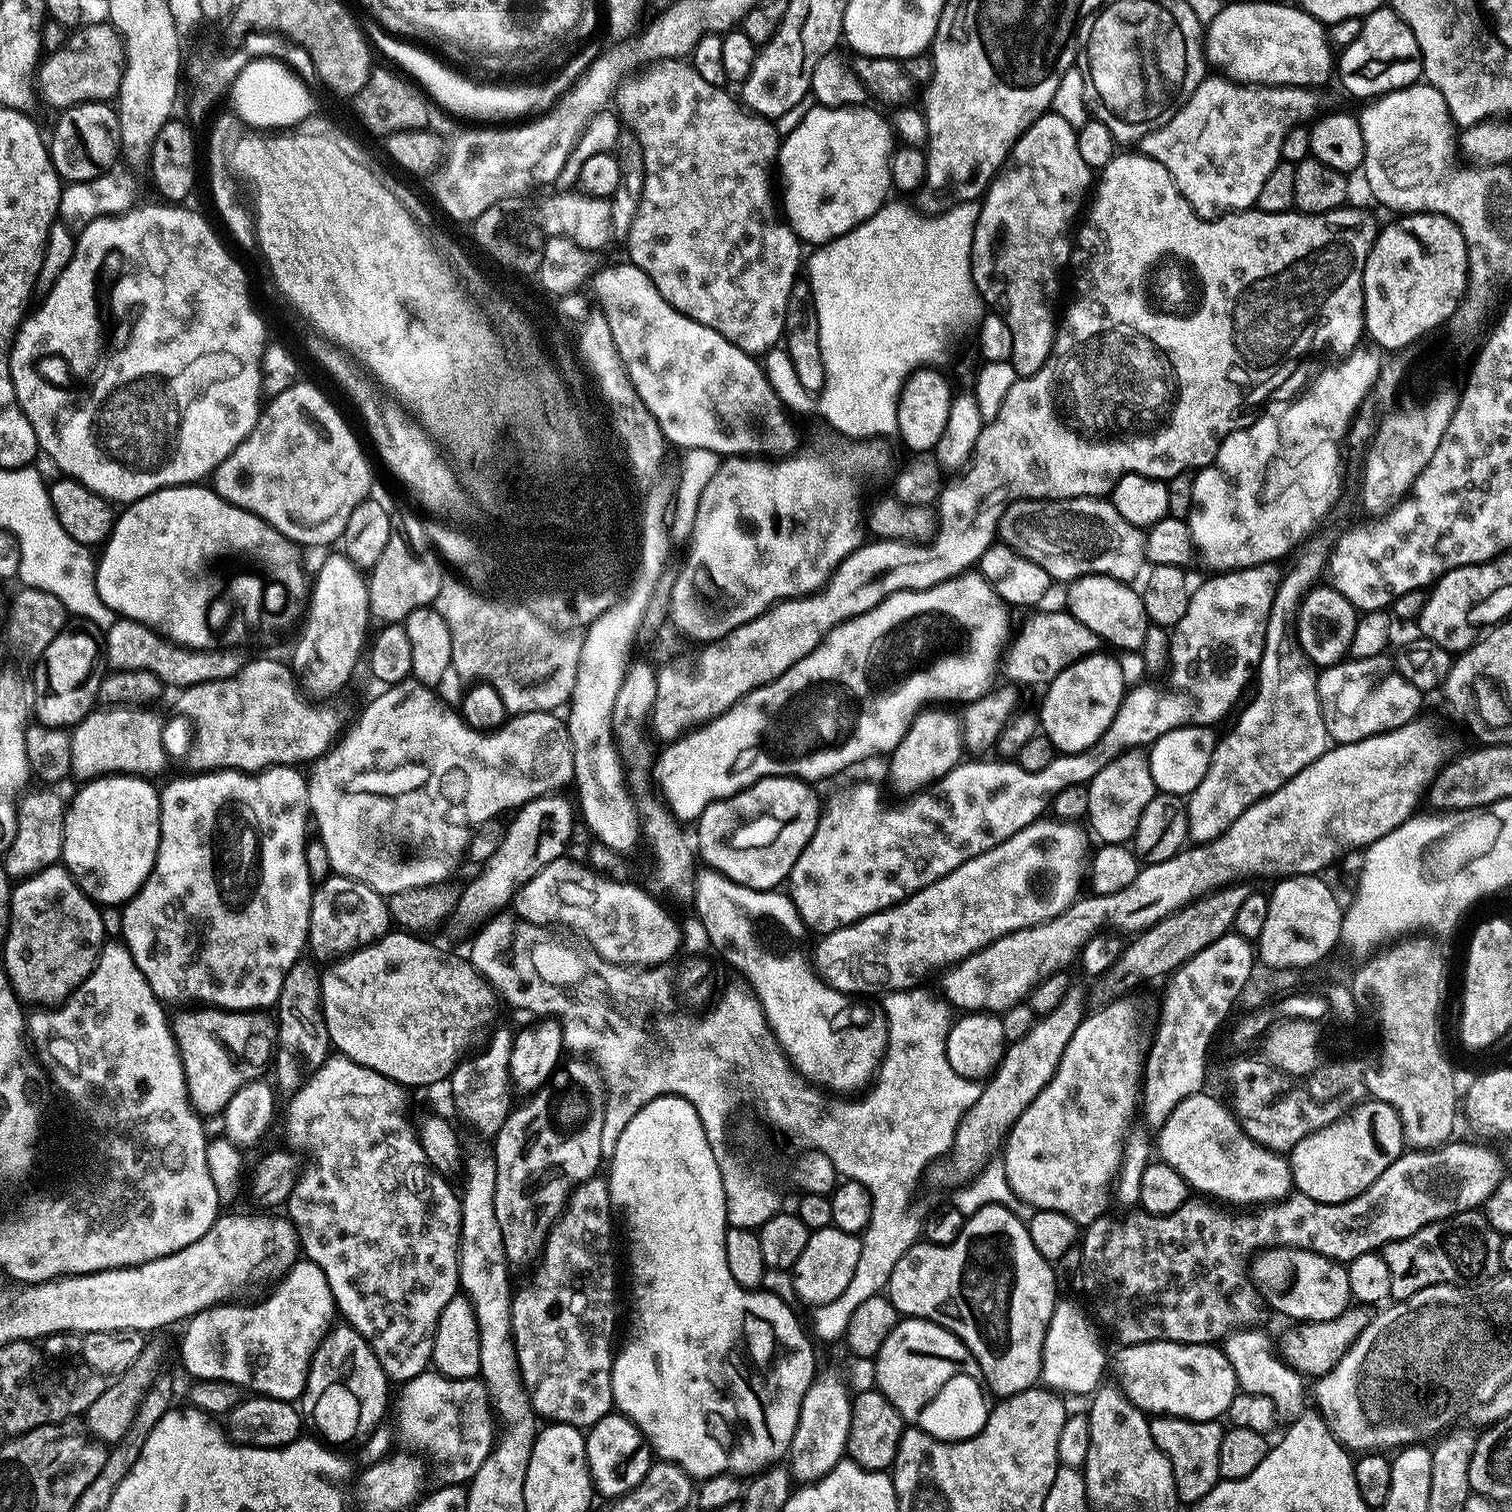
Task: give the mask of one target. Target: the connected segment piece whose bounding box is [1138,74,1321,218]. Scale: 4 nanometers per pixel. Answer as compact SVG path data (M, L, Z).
M1208 74L1194 94L1190 94L1188 101L1176 111L1174 118L1170 118L1170 122L1161 128L1153 128L1146 133L1139 140L1138 148L1143 155L1166 166L1178 190L1201 218L1243 212L1255 205L1266 178L1270 178L1270 170L1282 163L1280 155L1286 134L1290 134L1294 128L1307 125L1321 111L1320 94L1310 88L1238 84L1223 75Z

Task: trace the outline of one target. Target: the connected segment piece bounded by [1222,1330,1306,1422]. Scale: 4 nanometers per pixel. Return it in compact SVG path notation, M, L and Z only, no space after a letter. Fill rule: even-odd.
M1260 1330L1233 1332L1222 1344L1230 1366L1236 1371L1239 1391L1262 1394L1262 1398L1270 1398L1270 1402L1274 1402L1277 1421L1297 1420L1306 1410L1306 1404L1304 1404L1305 1377L1289 1364L1284 1363L1283 1359L1274 1351L1273 1341L1271 1344L1262 1333L1256 1331Z

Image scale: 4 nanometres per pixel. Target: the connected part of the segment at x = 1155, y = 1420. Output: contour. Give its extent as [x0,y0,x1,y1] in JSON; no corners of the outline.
[1148,1414,1226,1506]

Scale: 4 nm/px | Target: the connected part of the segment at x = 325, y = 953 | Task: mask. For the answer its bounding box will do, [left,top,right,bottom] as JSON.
[307,874,390,962]

